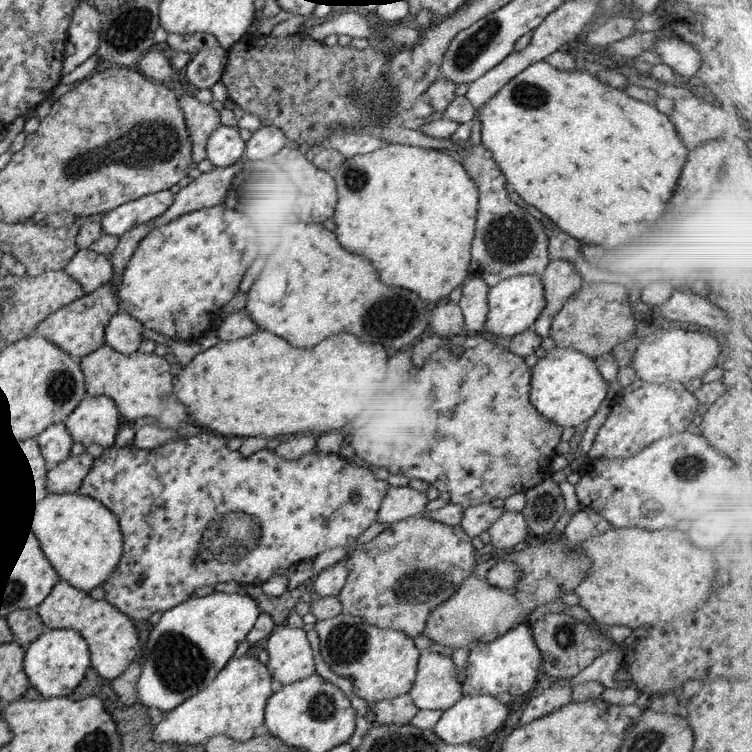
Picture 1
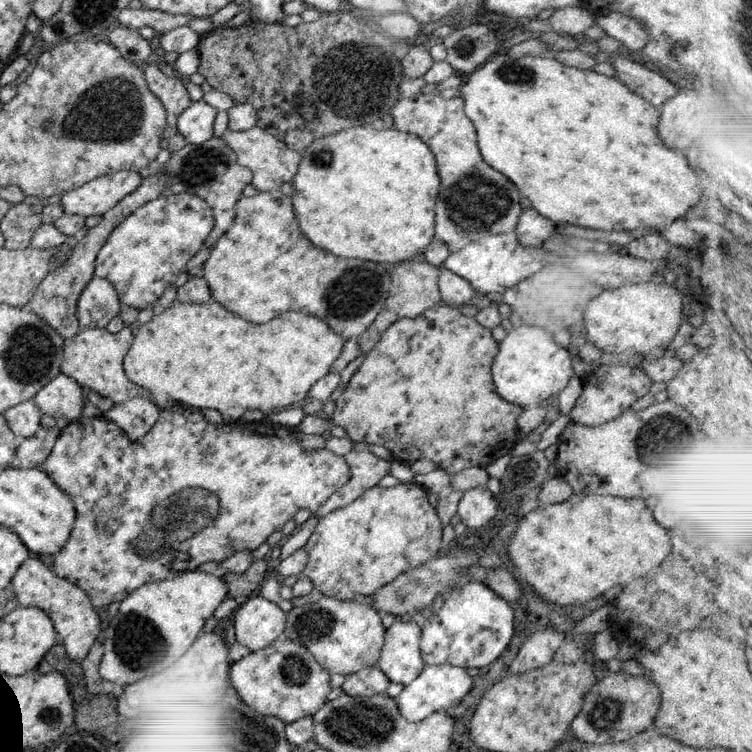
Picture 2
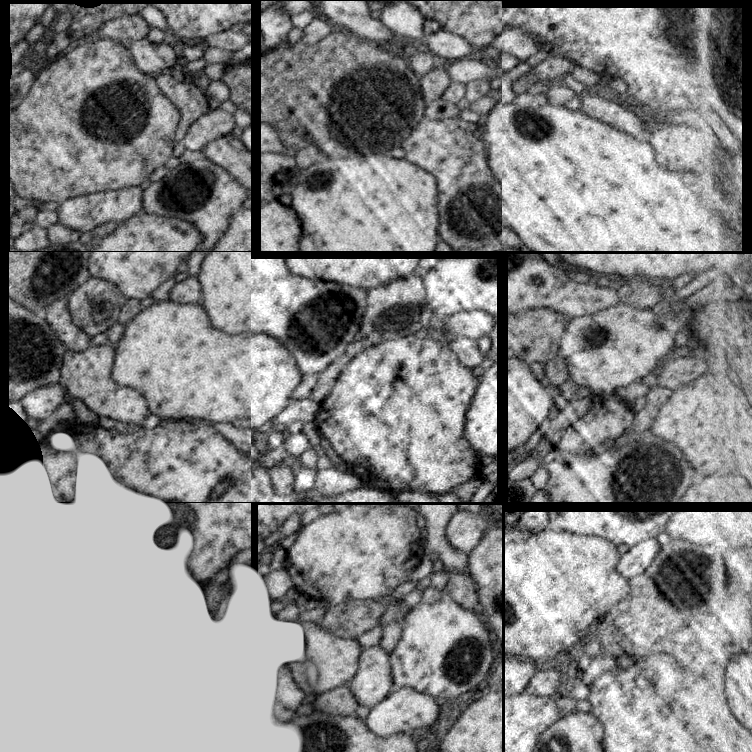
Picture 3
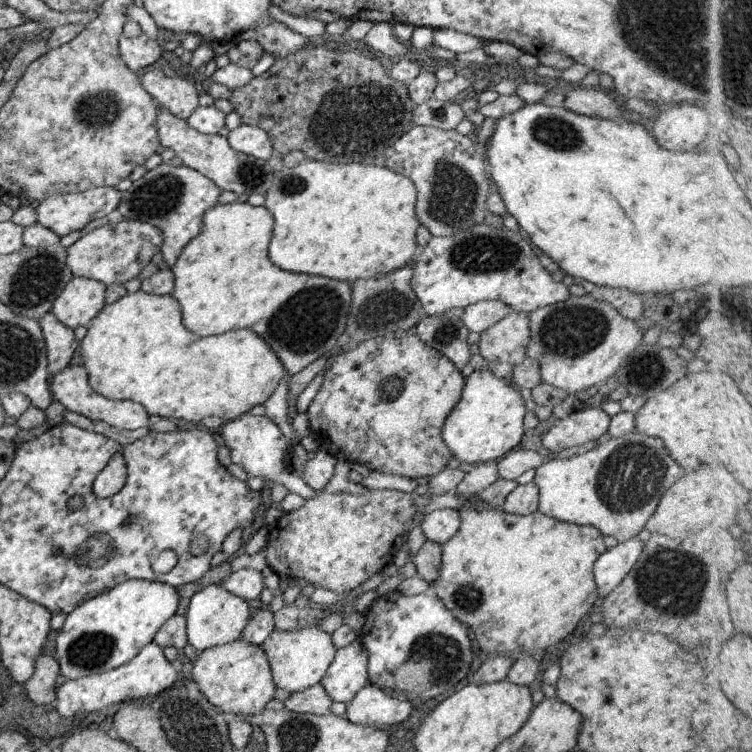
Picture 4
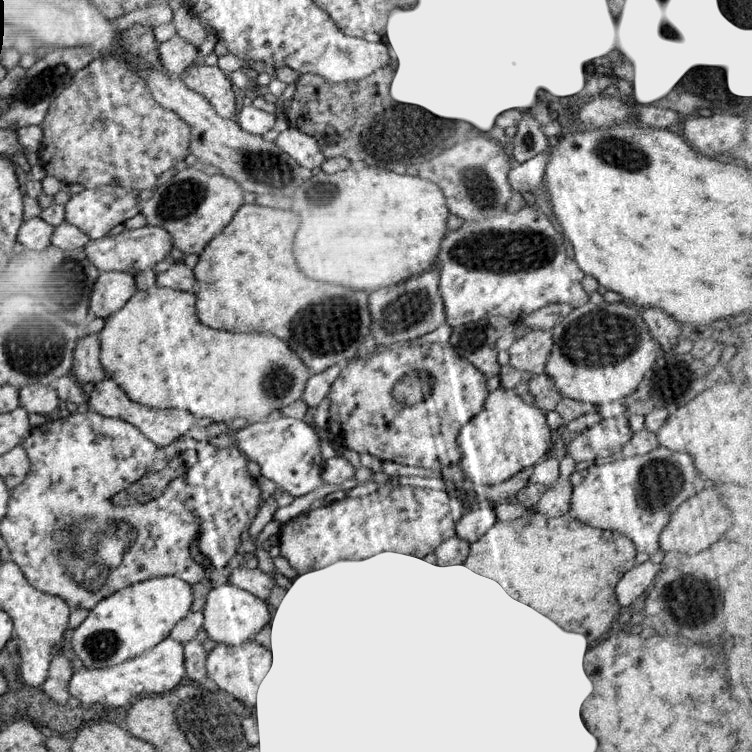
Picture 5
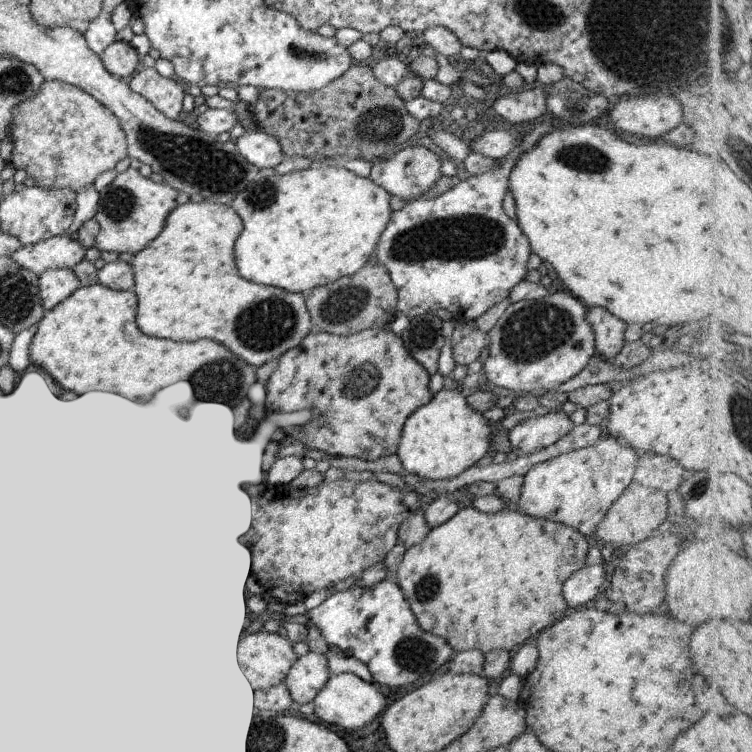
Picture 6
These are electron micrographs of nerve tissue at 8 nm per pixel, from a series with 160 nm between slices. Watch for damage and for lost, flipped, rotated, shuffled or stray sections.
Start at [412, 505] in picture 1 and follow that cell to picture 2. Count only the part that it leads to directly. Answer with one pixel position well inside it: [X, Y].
[366, 469]

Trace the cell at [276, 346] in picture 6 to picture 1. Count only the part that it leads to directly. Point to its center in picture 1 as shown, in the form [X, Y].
[311, 289]

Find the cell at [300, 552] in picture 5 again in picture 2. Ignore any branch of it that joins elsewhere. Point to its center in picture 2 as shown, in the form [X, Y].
[356, 550]

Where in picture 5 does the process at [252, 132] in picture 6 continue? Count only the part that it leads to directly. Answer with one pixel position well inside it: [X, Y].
[305, 150]

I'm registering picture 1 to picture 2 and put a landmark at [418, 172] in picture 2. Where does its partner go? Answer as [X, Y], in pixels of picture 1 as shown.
[440, 201]

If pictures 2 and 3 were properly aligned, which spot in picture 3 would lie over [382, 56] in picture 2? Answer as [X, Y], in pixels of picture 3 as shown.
[400, 74]

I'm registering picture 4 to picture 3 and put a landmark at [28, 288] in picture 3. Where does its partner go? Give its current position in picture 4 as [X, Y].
[20, 288]

